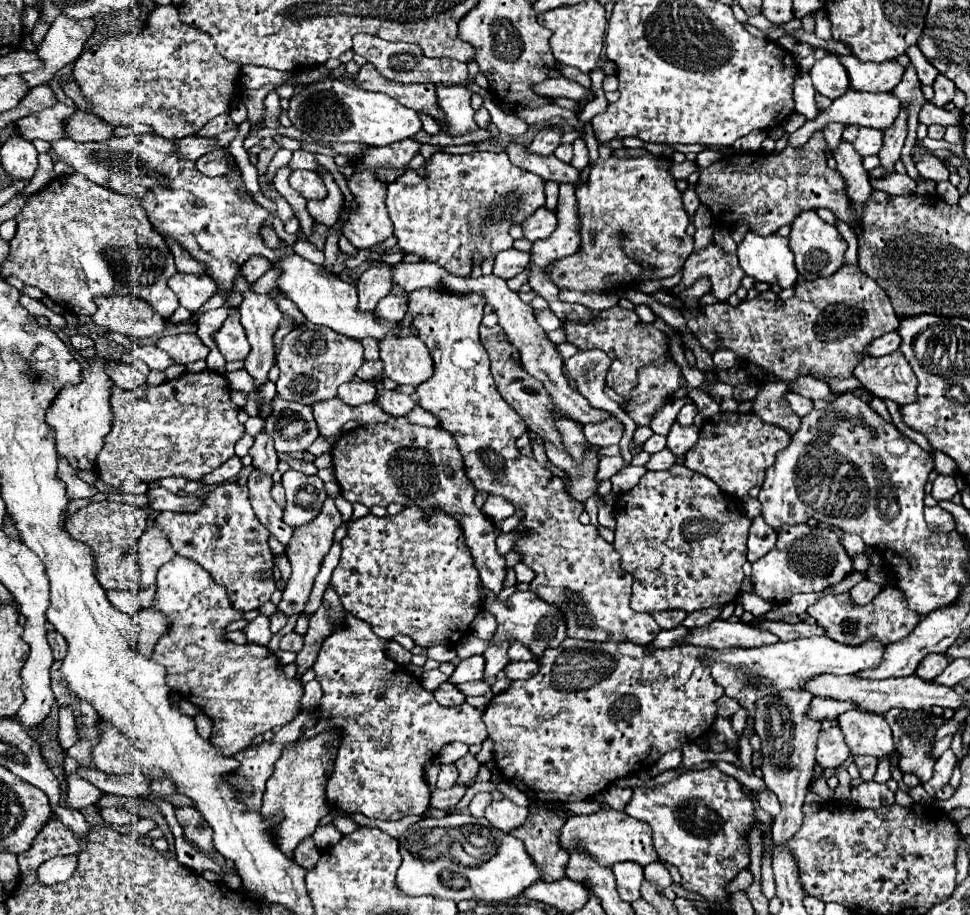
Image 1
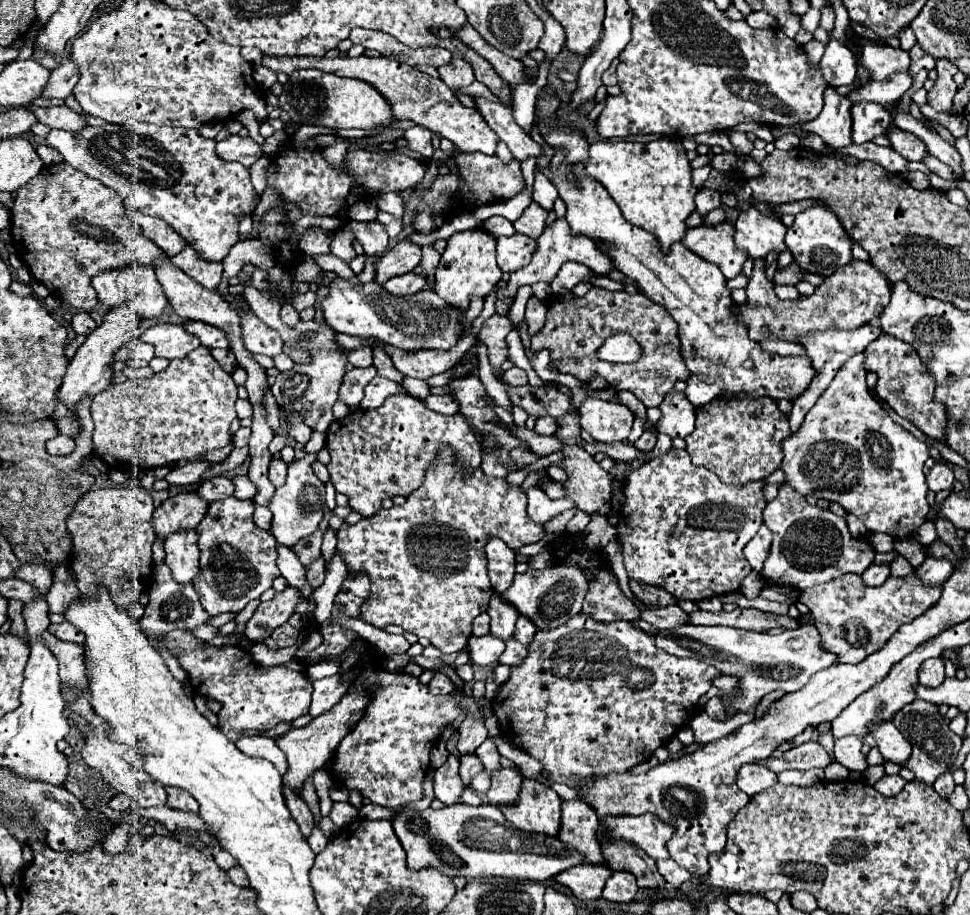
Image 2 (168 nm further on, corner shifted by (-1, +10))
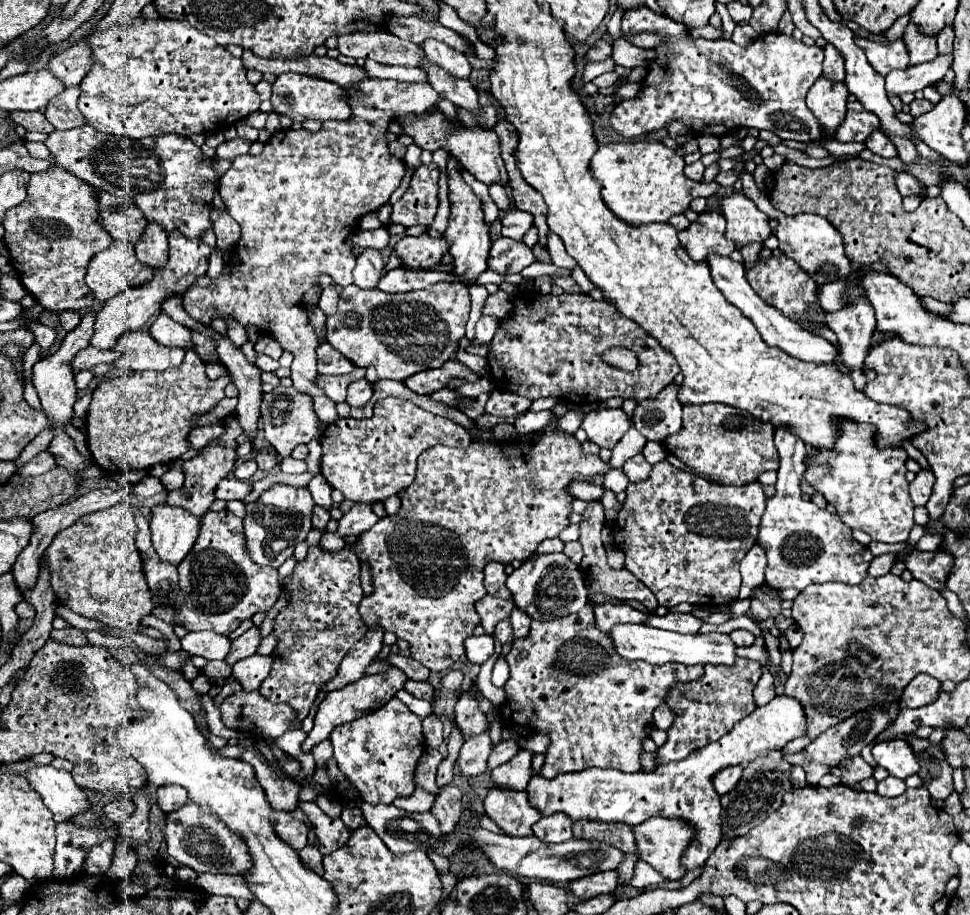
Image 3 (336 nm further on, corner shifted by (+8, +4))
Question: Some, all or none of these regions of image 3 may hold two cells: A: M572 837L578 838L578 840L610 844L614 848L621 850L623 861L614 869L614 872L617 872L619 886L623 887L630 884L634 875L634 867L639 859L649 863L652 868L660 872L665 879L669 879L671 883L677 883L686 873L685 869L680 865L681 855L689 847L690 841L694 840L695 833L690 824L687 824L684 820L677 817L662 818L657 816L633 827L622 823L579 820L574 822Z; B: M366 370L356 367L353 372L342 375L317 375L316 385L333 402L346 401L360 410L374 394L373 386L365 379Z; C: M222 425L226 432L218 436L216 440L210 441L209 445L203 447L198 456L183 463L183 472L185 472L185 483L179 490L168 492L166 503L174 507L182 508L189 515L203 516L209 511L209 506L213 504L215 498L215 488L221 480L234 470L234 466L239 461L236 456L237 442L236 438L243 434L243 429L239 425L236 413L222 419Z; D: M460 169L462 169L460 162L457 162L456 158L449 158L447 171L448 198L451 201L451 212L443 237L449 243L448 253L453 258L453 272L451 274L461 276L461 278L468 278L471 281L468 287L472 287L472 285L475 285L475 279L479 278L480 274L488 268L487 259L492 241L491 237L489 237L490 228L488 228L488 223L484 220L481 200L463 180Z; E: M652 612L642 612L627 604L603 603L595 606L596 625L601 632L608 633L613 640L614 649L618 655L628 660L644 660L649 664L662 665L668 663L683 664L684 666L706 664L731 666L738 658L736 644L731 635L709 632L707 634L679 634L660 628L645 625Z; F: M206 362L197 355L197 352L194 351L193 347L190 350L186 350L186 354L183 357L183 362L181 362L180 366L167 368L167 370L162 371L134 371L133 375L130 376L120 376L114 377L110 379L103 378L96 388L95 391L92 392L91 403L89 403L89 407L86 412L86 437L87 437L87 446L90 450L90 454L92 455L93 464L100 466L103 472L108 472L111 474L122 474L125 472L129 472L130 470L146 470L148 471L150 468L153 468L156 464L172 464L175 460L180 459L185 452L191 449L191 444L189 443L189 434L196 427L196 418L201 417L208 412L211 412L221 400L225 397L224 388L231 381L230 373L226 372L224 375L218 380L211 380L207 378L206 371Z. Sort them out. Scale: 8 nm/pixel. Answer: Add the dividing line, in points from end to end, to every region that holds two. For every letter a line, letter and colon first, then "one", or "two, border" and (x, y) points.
A: two, border (632, 827), (636, 852), (640, 858)
B: two, border (364, 379), (355, 380), (347, 387), (345, 393), (346, 400)
C: one
D: one
E: two, border (643, 623), (616, 623), (607, 632)
F: one

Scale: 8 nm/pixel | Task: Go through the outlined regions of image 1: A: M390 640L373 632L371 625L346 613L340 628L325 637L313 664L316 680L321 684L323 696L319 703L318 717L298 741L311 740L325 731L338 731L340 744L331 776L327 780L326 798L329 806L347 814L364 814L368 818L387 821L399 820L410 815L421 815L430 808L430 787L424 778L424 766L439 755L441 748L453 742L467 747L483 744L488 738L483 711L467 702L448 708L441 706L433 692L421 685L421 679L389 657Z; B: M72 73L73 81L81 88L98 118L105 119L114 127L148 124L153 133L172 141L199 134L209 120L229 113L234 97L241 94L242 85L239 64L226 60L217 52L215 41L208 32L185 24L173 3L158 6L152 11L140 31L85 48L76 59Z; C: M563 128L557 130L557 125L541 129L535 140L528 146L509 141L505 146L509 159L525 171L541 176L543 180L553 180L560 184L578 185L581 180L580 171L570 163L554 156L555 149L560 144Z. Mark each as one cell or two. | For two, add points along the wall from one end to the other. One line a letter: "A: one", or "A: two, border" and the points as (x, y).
A: one
B: one
C: two, border (526, 146), (525, 148), (530, 152), (540, 155), (553, 154)

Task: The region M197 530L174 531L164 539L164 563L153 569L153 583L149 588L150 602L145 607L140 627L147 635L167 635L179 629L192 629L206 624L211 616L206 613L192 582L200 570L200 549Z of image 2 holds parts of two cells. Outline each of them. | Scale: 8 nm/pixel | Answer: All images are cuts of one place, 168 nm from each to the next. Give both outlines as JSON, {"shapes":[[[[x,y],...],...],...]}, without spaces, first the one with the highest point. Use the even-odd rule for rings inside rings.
{"shapes":[[[[197,530],[174,531],[164,539],[164,563],[170,567],[173,578],[182,584],[192,583],[200,570],[200,549]]],[[[163,563],[153,569],[153,583],[149,588],[150,602],[145,607],[140,627],[147,635],[163,634],[167,635],[179,629],[192,629],[201,624],[206,624],[211,616],[206,613],[200,602],[198,594],[194,591],[192,583],[182,584],[176,582],[172,571],[167,564]]]]}

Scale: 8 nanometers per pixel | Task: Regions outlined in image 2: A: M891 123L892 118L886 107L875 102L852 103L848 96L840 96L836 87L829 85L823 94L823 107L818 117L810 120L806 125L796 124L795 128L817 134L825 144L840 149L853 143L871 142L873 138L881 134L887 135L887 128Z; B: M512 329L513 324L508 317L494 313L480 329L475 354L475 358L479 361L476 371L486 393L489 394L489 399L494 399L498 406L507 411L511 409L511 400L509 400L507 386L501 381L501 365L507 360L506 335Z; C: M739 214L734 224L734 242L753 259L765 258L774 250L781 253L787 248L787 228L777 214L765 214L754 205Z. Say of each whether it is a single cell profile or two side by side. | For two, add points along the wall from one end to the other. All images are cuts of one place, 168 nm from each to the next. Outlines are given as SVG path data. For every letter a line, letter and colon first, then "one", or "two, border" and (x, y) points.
A: two, border (853, 103), (850, 108), (850, 137), (852, 143)
B: two, border (479, 341), (485, 345), (489, 364), (493, 372), (500, 379)
C: one

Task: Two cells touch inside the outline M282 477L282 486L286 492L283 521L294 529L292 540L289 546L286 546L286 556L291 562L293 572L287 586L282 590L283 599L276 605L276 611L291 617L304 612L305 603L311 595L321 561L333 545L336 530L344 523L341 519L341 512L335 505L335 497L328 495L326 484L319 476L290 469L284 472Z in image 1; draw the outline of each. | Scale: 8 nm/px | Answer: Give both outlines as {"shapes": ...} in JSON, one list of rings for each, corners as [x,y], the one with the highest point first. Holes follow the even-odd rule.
{"shapes":[[[[290,469],[282,477],[282,486],[286,492],[283,521],[295,529],[318,516],[328,491],[323,480],[316,475]]],[[[328,495],[317,517],[310,520],[310,522],[295,527],[292,540],[289,542],[289,546],[286,546],[286,556],[291,562],[293,572],[287,586],[282,590],[283,599],[276,605],[276,611],[283,612],[289,617],[304,612],[305,603],[307,603],[307,599],[311,595],[314,580],[321,567],[321,561],[329,553],[329,548],[333,545],[336,530],[341,525],[344,525],[341,516],[341,512],[335,505],[335,497]]]]}

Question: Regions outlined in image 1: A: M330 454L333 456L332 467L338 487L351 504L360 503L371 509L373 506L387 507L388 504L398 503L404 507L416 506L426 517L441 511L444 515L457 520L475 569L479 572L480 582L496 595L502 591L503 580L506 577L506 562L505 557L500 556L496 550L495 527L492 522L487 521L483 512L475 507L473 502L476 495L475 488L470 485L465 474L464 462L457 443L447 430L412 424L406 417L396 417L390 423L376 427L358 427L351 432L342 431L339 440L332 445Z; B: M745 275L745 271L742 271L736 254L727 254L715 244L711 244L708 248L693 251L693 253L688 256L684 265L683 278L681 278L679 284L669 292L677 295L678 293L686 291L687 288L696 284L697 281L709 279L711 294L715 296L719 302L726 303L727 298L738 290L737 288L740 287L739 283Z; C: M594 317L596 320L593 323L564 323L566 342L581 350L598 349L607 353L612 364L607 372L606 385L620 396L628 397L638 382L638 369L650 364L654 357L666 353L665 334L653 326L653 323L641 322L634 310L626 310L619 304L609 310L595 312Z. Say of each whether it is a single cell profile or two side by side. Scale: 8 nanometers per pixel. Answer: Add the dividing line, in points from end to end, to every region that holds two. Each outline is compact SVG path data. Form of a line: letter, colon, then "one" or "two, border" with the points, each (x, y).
A: one
B: one
C: one

